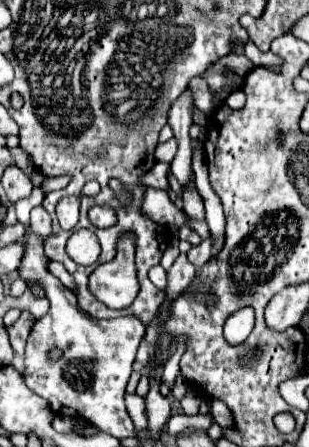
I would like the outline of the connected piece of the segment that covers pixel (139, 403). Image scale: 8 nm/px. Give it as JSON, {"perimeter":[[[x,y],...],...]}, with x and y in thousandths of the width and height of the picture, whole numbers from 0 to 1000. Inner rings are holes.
{"perimeter":[[[408,881],[408,913],[447,962],[479,953],[479,931],[472,931],[472,890],[447,881]]]}

